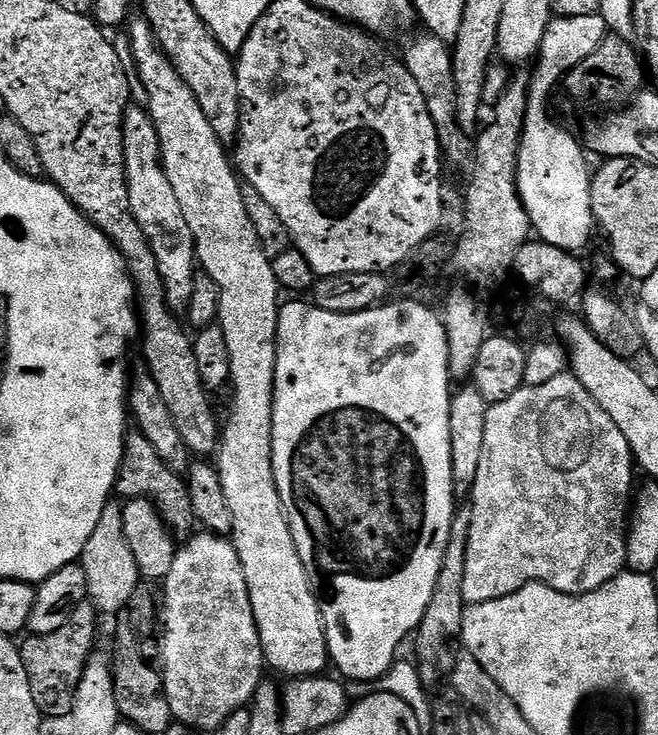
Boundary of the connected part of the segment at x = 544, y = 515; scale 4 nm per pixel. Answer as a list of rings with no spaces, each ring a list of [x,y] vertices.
[[[570,372],[556,375],[540,386],[524,385],[504,402],[489,405],[481,461],[478,464],[478,474],[475,475],[470,489],[472,521],[470,538],[466,546],[466,579],[462,582],[465,605],[490,602],[494,598],[506,598],[506,594],[514,594],[514,590],[522,590],[522,586],[527,584],[545,584],[554,590],[566,593],[567,596],[581,596],[598,590],[598,586],[610,582],[619,572],[625,571],[628,554],[626,521],[630,516],[632,496],[630,486],[634,480],[634,474],[636,475],[636,470],[632,451],[628,441],[622,435],[622,430],[618,430],[613,419],[594,402],[593,396]]]

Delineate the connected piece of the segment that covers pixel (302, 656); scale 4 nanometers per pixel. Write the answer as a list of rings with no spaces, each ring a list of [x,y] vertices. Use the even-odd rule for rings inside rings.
[[[143,18],[134,20],[127,25],[128,36],[132,39],[132,60],[136,63],[140,84],[144,87],[144,96],[148,99],[146,111],[154,122],[154,130],[158,130],[164,173],[166,178],[170,178],[170,187],[182,206],[186,226],[190,226],[190,234],[196,243],[196,259],[199,267],[212,279],[220,295],[218,323],[222,334],[226,334],[226,350],[230,354],[232,413],[228,416],[228,425],[226,423],[223,425],[214,464],[222,478],[226,506],[230,506],[230,514],[234,514],[230,539],[238,550],[238,558],[246,574],[246,586],[250,590],[250,606],[254,610],[254,622],[258,626],[262,642],[264,663],[271,671],[273,668],[274,671],[281,672],[284,678],[319,676],[327,669],[324,667],[329,667],[330,664],[320,601],[312,591],[312,584],[302,566],[302,558],[294,546],[294,538],[284,513],[282,498],[278,494],[272,465],[276,331],[282,307],[282,299],[280,300],[282,289],[274,278],[271,259],[262,250],[258,234],[254,234],[254,222],[250,222],[250,214],[246,214],[246,202],[242,202],[242,184],[238,179],[237,169],[230,159],[229,149],[220,141],[218,134],[214,134],[214,126],[206,122],[206,114],[202,114],[198,98],[194,98],[190,86],[182,82],[178,70],[174,70],[168,55],[161,50],[148,21]]]

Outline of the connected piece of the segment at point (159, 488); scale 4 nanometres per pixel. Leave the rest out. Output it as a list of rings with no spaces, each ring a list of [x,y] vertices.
[[[138,430],[129,431],[124,437],[124,453],[118,466],[115,491],[121,492],[125,501],[151,500],[173,537],[188,538],[193,535],[197,522],[194,506],[190,506],[185,477],[168,468],[166,462],[158,458],[154,446],[150,446],[150,442],[146,442],[146,438]]]

